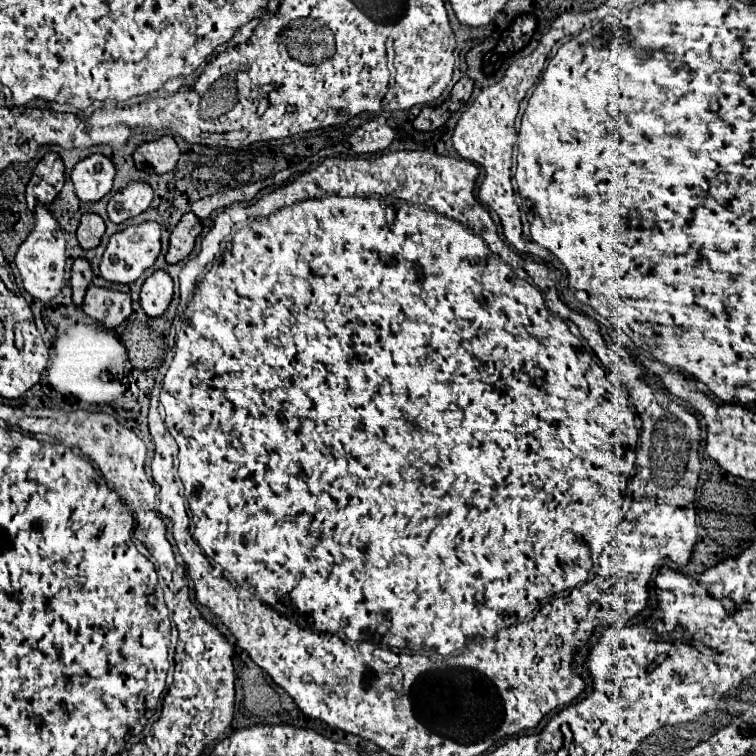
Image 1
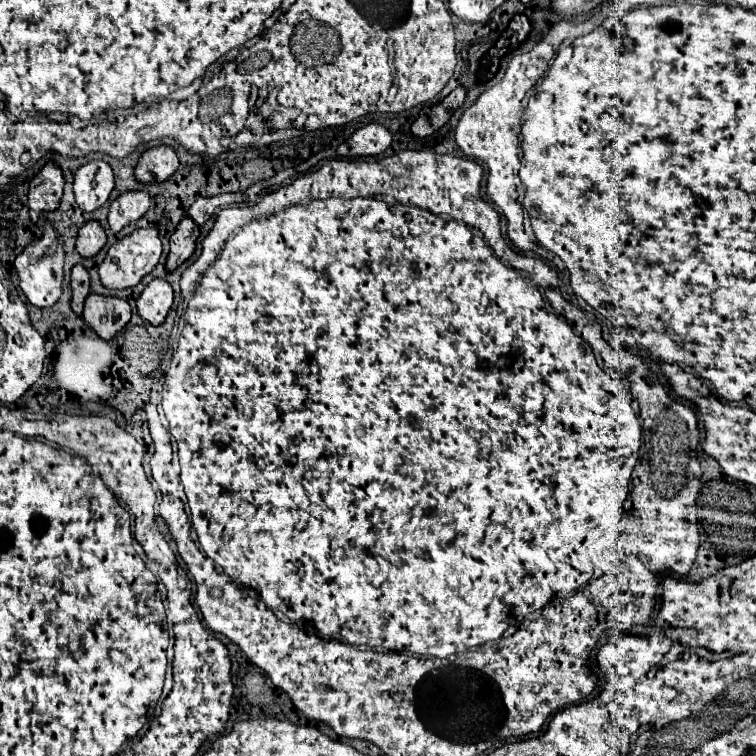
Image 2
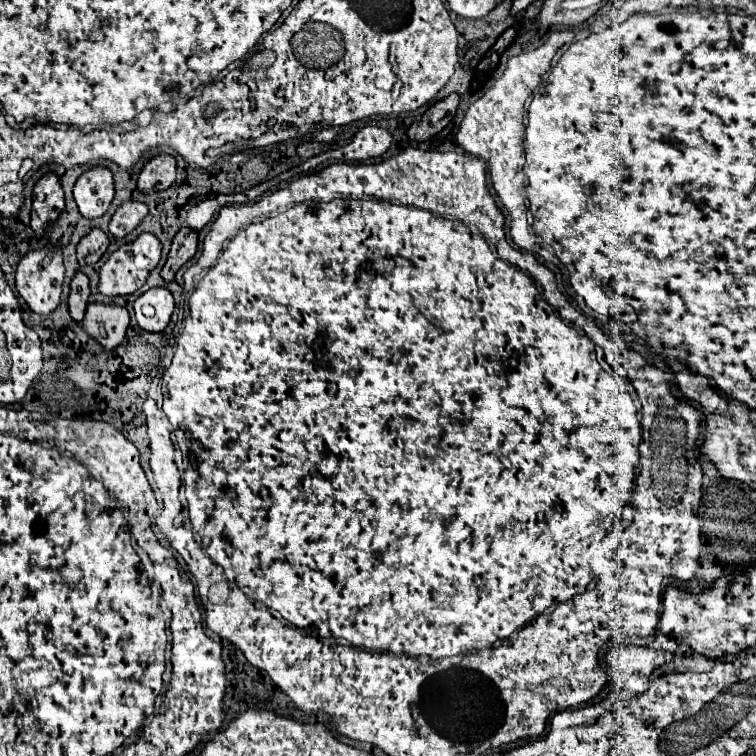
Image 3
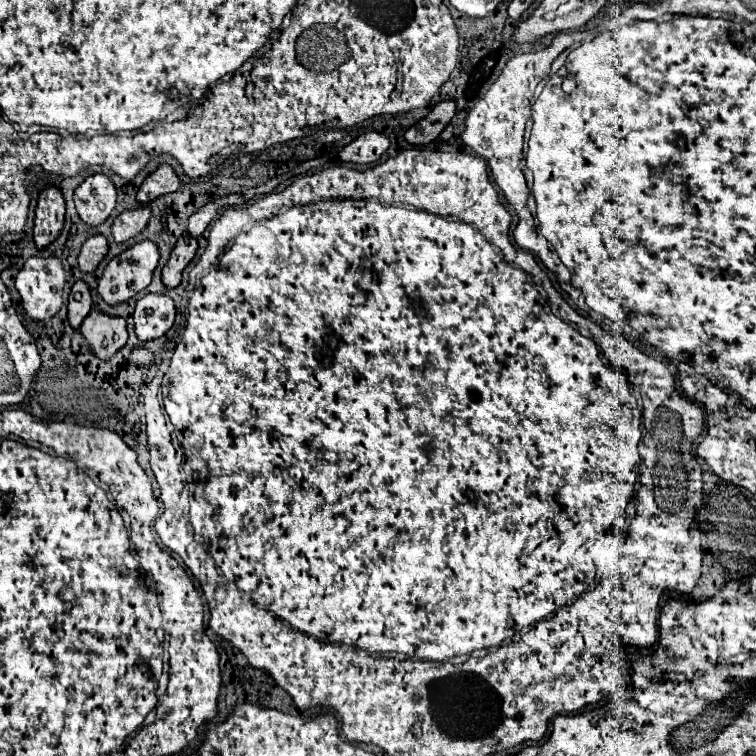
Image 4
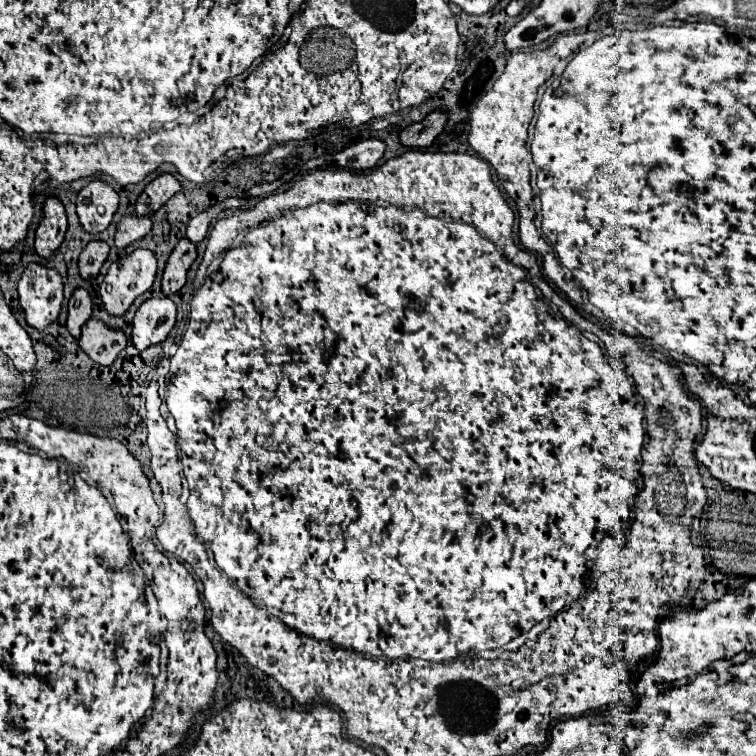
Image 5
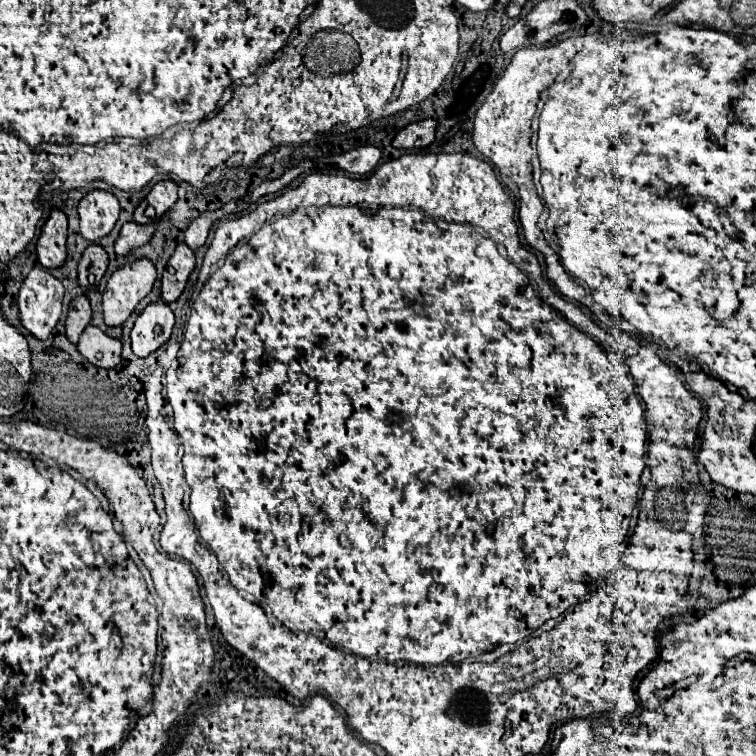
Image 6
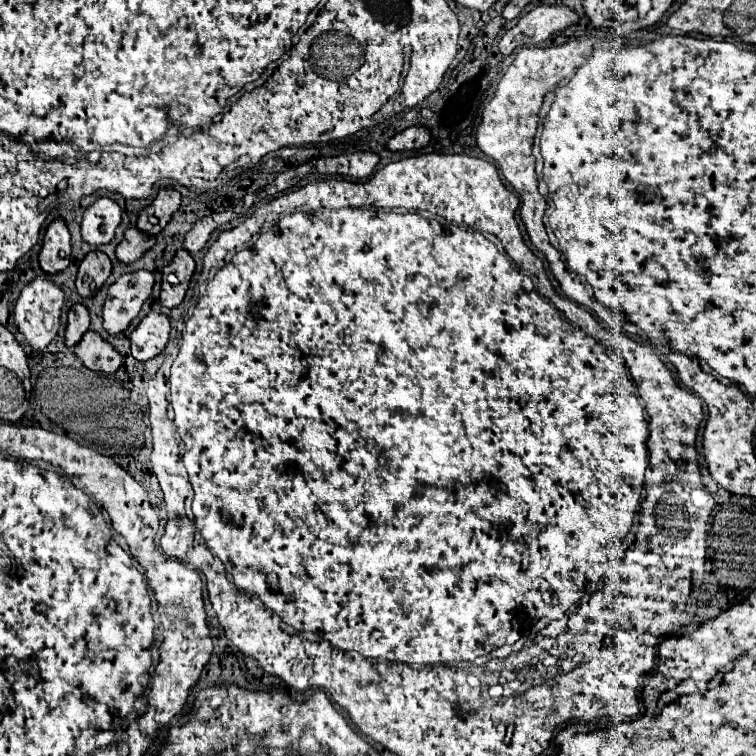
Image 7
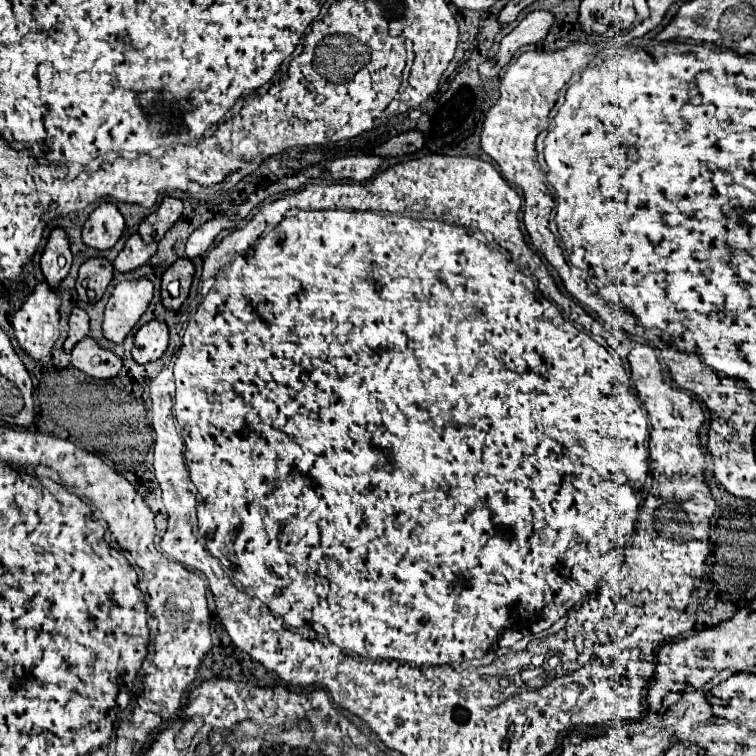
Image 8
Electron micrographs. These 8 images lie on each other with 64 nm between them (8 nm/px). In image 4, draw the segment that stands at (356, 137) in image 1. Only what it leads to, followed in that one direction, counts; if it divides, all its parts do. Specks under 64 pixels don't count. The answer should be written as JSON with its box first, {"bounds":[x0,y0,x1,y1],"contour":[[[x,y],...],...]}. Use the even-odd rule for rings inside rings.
{"bounds":[340,132,390,164],"contour":[[[366,132],[360,134],[354,142],[350,142],[346,148],[340,150],[342,162],[354,162],[354,164],[372,164],[376,162],[390,146],[390,140],[380,132]]]}

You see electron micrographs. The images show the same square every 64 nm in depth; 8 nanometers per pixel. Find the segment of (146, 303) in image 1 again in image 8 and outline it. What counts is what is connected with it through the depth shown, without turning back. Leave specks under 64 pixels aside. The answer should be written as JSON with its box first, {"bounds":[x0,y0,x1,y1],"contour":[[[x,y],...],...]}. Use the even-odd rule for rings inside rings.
{"bounds":[132,320,168,364],"contour":[[[152,320],[136,332],[132,358],[138,364],[148,364],[162,358],[166,348],[168,348],[168,326],[164,322]]]}

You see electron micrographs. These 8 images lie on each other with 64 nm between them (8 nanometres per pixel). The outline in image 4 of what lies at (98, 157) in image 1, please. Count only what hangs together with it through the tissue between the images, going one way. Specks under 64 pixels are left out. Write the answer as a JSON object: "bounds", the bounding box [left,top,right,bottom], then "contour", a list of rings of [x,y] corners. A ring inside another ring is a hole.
{"bounds":[74,174,116,226],"contour":[[[104,174],[86,178],[74,192],[76,210],[88,226],[100,226],[116,208],[116,188]]]}

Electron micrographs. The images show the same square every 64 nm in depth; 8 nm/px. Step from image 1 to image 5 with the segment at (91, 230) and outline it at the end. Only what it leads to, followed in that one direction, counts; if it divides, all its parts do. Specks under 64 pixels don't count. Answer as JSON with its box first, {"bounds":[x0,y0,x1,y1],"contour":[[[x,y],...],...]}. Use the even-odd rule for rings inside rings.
{"bounds":[78,240,108,280],"contour":[[[100,240],[88,242],[88,246],[82,250],[80,262],[78,262],[80,276],[84,280],[96,278],[100,274],[102,264],[106,262],[106,258],[108,258],[108,244],[106,242],[100,242]]]}

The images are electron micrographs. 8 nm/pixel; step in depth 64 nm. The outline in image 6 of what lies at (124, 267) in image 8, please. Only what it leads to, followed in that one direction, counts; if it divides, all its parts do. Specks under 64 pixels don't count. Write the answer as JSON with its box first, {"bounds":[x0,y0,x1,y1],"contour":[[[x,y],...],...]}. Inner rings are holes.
{"bounds":[116,222,154,256],"contour":[[[126,222],[120,230],[118,240],[116,240],[116,254],[128,256],[134,248],[148,244],[152,234],[154,234],[152,226],[140,226],[140,224],[134,224],[134,222]]]}

